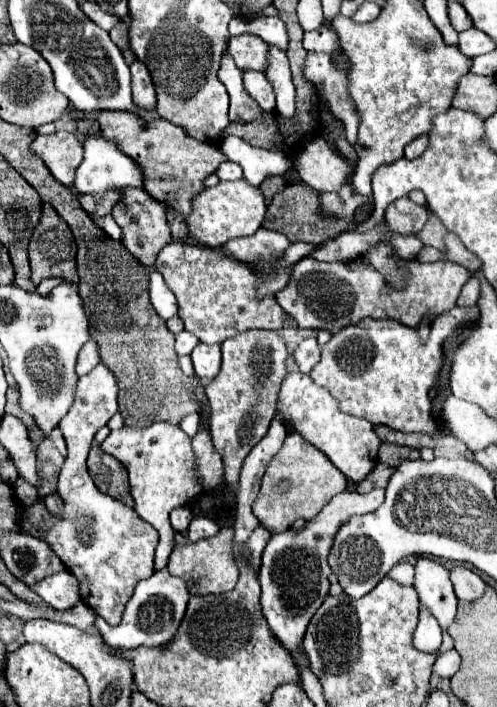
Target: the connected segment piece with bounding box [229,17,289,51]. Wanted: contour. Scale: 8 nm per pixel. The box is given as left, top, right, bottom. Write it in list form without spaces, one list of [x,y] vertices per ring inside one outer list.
[[[235,17],[229,23],[229,33],[231,35],[241,35],[241,33],[253,33],[267,41],[269,45],[277,45],[281,51],[287,51],[289,47],[289,37],[285,23],[279,17],[259,17],[259,19],[241,19]]]

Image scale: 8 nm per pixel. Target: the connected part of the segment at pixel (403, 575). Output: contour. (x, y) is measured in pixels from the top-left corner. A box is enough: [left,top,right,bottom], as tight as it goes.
[387,563,413,585]

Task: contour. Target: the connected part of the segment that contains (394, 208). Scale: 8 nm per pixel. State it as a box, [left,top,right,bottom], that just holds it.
[385,197,429,235]

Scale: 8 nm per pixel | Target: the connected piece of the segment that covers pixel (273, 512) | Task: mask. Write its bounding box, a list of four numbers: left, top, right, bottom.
[253,433,345,535]

